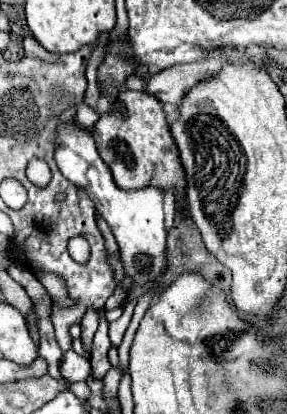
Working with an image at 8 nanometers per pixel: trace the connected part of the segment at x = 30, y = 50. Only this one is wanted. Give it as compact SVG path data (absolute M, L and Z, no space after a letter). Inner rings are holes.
M26 35L23 40L24 51L32 56L35 56L41 60L47 62L55 62L57 58L56 55L51 54L45 48L43 48L31 35Z

